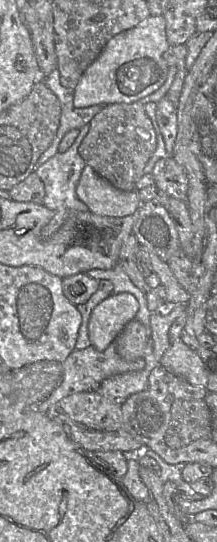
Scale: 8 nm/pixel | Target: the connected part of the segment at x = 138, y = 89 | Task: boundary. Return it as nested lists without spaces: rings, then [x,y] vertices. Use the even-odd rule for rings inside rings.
[[[148,17],[135,27],[111,38],[98,57],[82,74],[73,91],[73,106],[77,109],[94,105],[107,106],[112,104],[133,104],[152,94],[166,80],[167,63],[165,52],[169,47],[163,35],[163,17]]]

